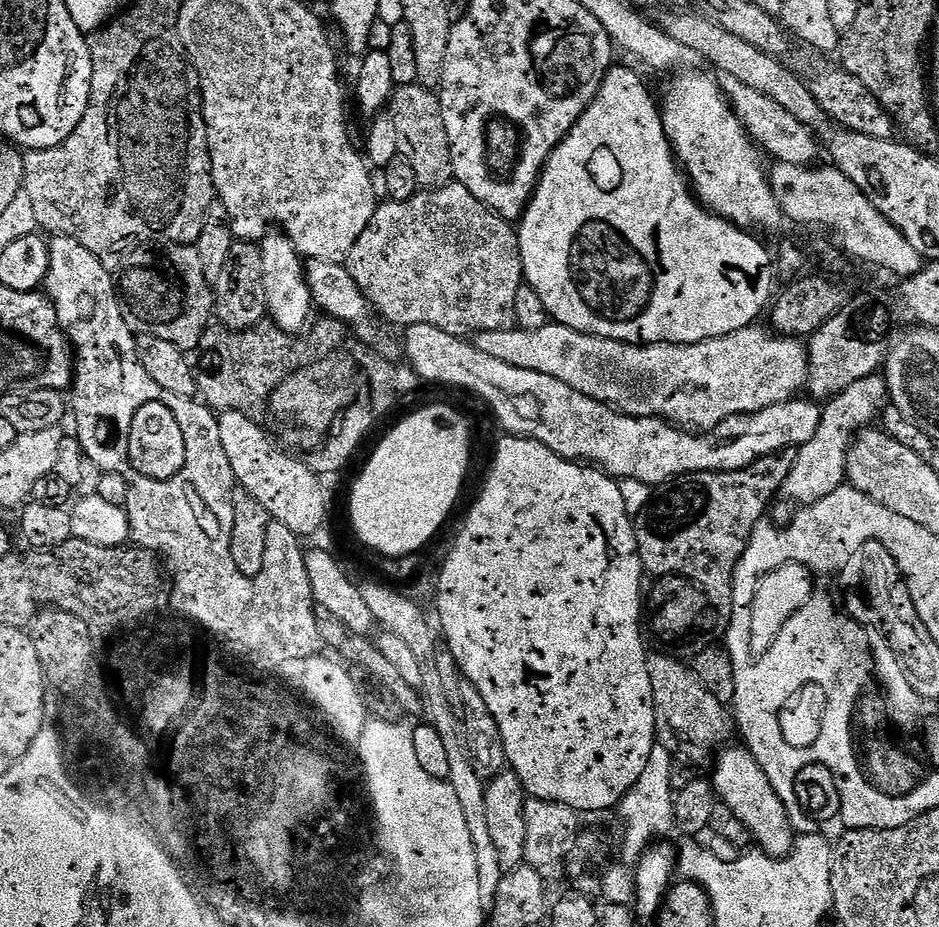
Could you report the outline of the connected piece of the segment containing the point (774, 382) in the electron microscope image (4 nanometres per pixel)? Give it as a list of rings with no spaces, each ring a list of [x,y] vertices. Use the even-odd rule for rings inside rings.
[[[744,329],[732,336],[725,337],[724,339],[710,339],[706,342],[696,343],[694,345],[676,345],[676,344],[631,344],[627,340],[606,339],[602,334],[596,336],[596,340],[600,346],[600,377],[594,382],[594,389],[590,389],[589,385],[586,385],[581,381],[573,381],[571,386],[574,391],[580,391],[586,396],[590,396],[605,404],[609,404],[617,410],[623,413],[634,416],[636,418],[652,418],[663,419],[679,427],[688,430],[697,430],[700,432],[712,432],[720,424],[724,423],[730,418],[736,416],[746,416],[748,414],[764,414],[768,409],[778,407],[791,400],[795,399],[801,392],[799,392],[804,386],[809,385],[809,368],[808,368],[808,349],[803,344],[793,344],[790,340],[784,340],[782,338],[774,338],[770,334],[754,334],[753,329]]]

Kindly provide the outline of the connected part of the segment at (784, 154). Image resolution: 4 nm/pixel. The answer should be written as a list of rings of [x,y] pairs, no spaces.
[[[734,75],[723,77],[725,97],[729,102],[731,111],[741,119],[745,131],[753,137],[755,143],[767,151],[777,161],[784,161],[796,165],[811,165],[820,150],[820,144],[809,127],[796,119],[784,106],[778,104],[773,98],[764,95],[760,90],[739,80]]]

